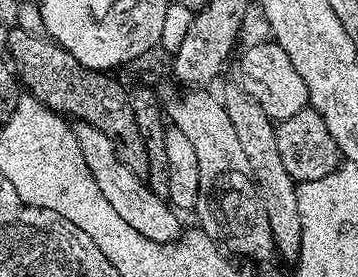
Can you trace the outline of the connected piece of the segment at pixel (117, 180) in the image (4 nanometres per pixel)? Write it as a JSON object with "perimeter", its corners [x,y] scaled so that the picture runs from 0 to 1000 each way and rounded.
{"perimeter":[[[226,444],[212,455],[209,477],[221,502],[221,545],[232,545],[232,574],[243,574],[243,603],[265,646],[277,690],[288,690],[288,718],[310,733],[310,751],[327,765],[363,819],[377,819],[388,848],[422,863],[447,884],[466,884],[494,866],[511,838],[511,809],[480,740],[464,715],[433,704],[416,686],[397,628],[380,610],[355,603],[327,570],[321,531],[288,473]]]}

